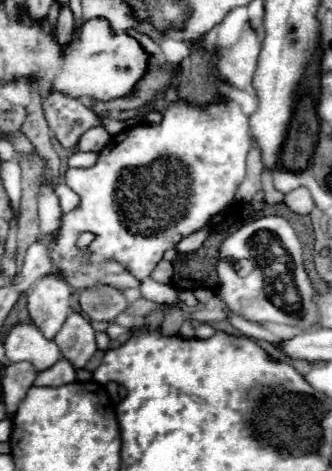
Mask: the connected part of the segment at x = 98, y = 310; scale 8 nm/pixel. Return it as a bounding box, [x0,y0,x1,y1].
[80,284,128,322]

